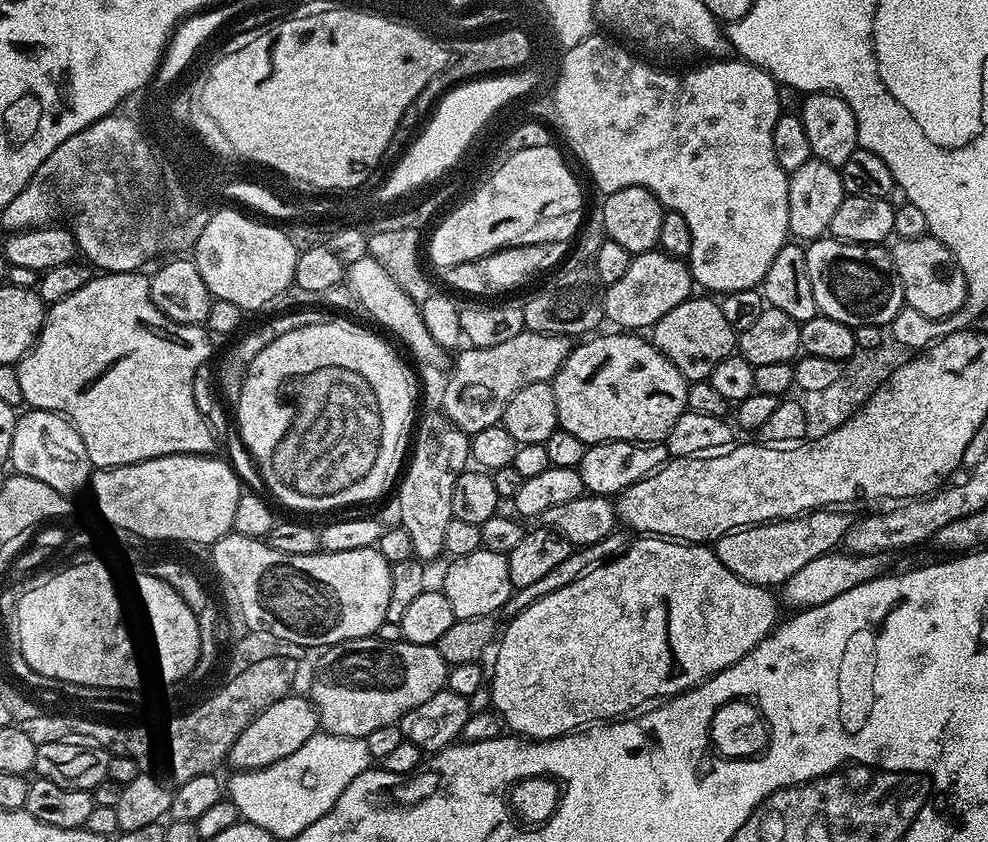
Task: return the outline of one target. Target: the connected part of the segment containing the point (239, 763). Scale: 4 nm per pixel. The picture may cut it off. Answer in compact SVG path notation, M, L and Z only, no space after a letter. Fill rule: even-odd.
M296 695L283 696L278 698L278 702L266 706L266 710L262 710L262 714L255 716L250 726L246 726L242 734L238 734L234 746L228 751L226 757L227 763L233 764L231 766L233 769L249 772L255 768L270 766L286 758L286 754L294 754L298 746L306 746L308 739L317 735L321 723L315 704L307 695Z

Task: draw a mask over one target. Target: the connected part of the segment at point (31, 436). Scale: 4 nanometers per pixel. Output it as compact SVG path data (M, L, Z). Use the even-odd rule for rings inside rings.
M28 410L17 419L14 426L14 442L10 446L10 468L17 476L29 476L50 486L50 490L71 497L80 487L89 483L94 471L86 446L78 430L65 416L56 412Z

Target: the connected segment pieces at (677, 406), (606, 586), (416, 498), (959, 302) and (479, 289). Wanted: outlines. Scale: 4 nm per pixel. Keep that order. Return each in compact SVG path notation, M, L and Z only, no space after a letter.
M624 330L613 331L613 336L593 335L577 343L564 365L550 383L554 390L554 406L558 406L558 425L574 438L582 438L586 445L611 440L635 440L638 444L658 444L667 441L674 422L688 406L689 381L659 352L651 339Z
M651 534L633 539L615 560L608 561L593 572L587 572L570 586L562 586L562 590L554 590L554 594L546 594L538 598L538 602L526 606L526 610L511 617L505 628L503 625L498 636L498 643L494 648L496 661L493 662L492 668L490 664L492 708L509 733L535 742L552 740L555 736L566 736L570 732L583 730L601 722L618 720L653 702L679 696L681 692L689 692L691 688L710 679L714 674L734 666L734 662L750 654L750 650L754 650L754 646L758 646L758 642L762 642L762 638L766 638L769 632L776 627L778 600L773 593L772 597L768 592L771 591L767 587L746 582L730 570L726 570L726 566L722 566L722 562L708 544L685 544L679 540L661 538Z
M437 414L419 421L414 443L410 448L410 459L398 481L400 488L399 527L410 534L412 555L421 562L436 560L444 552L446 526L452 521L452 499L454 482L469 467L470 436L457 428L447 416Z
M931 234L922 238L897 239L895 243L890 251L898 278L902 278L905 305L926 318L941 320L955 314L966 302L968 287L954 254Z
M560 236L560 240L528 239L520 240L518 244L496 244L496 248L488 248L488 252L480 252L480 256L468 256L468 260L456 260L456 264L435 264L434 272L450 287L469 292L472 298L510 294L510 284L520 290L526 286L526 278L534 280L540 273L546 274L555 269L569 255L573 240L573 236Z

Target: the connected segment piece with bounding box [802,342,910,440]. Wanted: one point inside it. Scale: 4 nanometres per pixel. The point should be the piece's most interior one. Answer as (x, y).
(869, 368)

